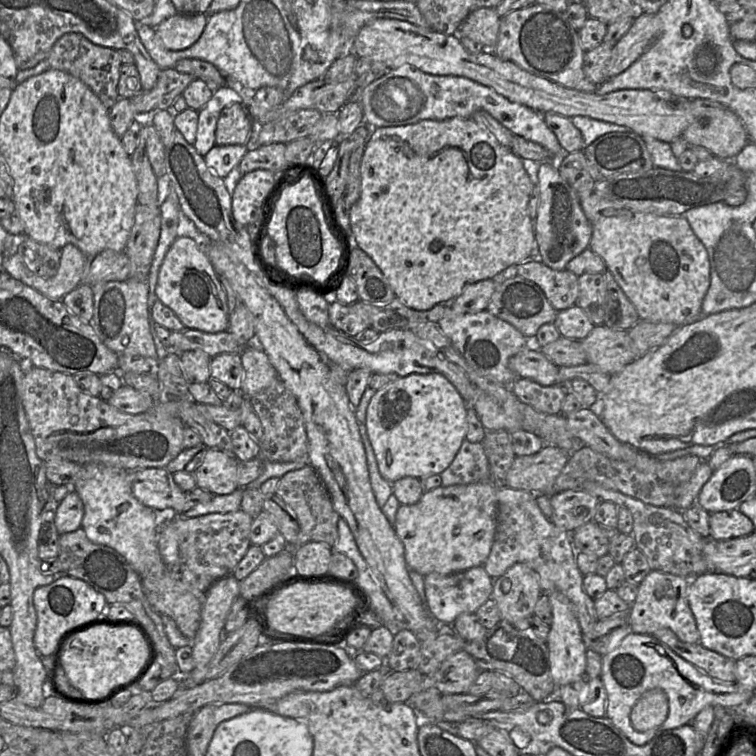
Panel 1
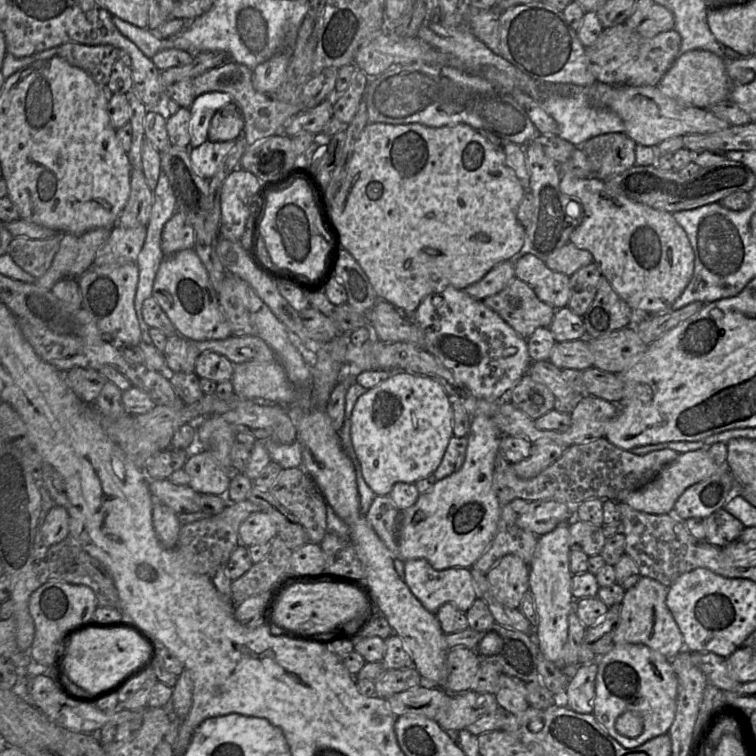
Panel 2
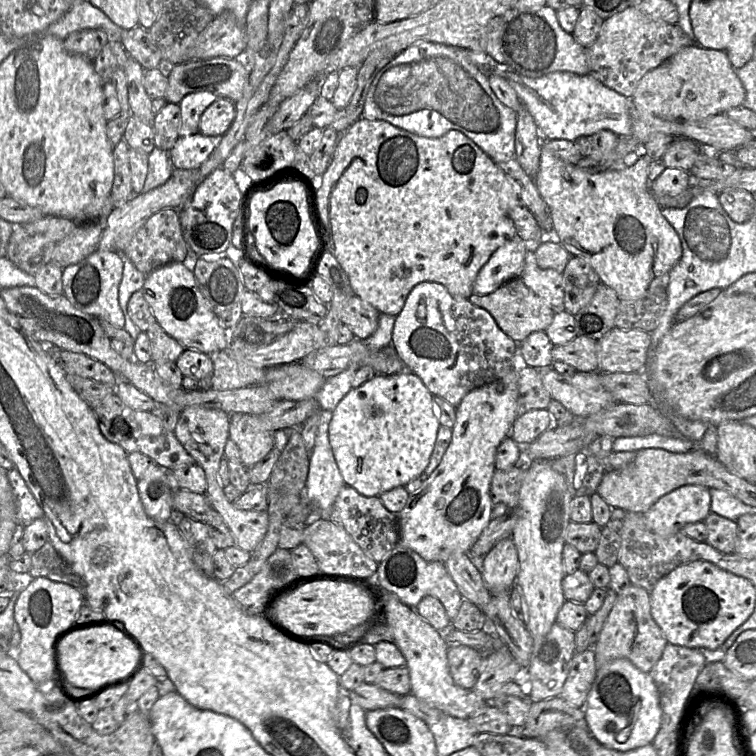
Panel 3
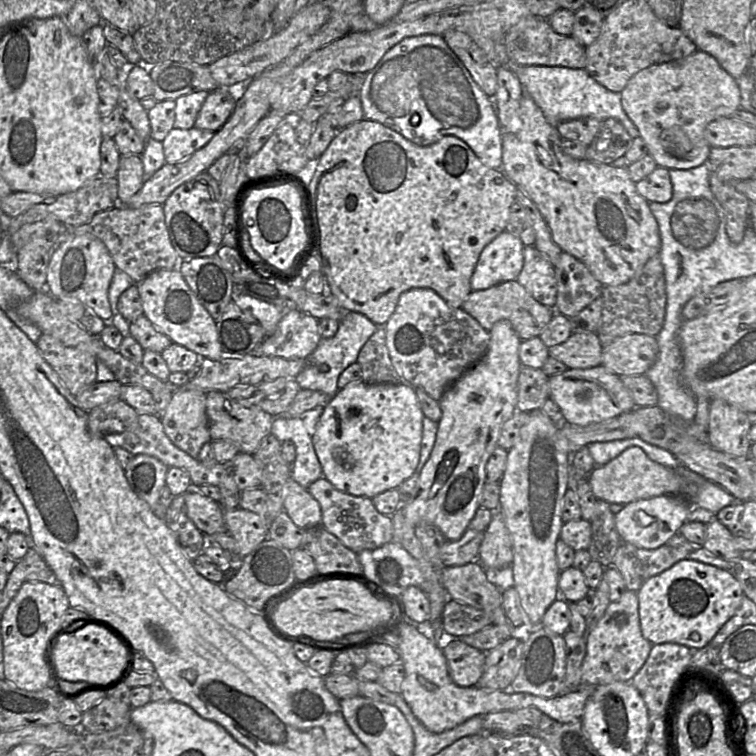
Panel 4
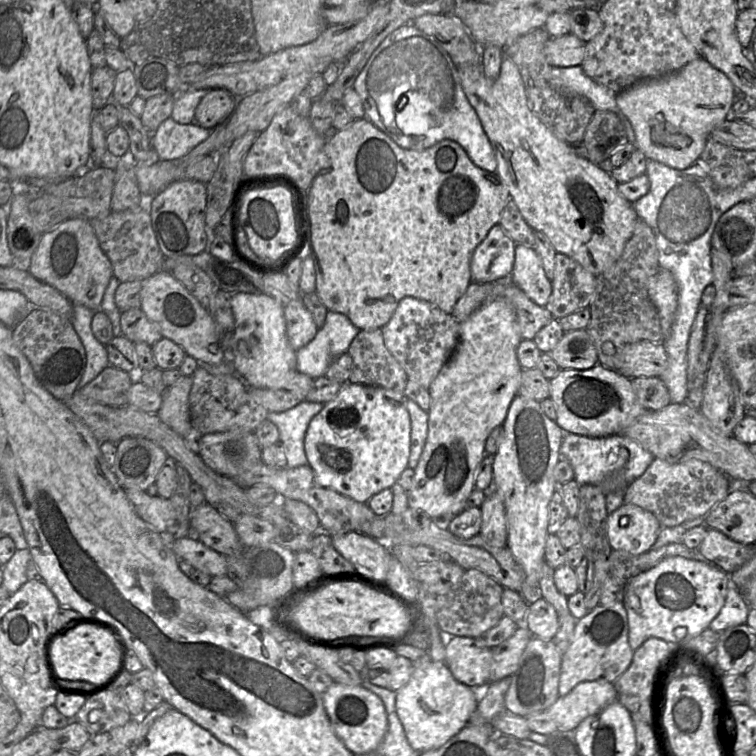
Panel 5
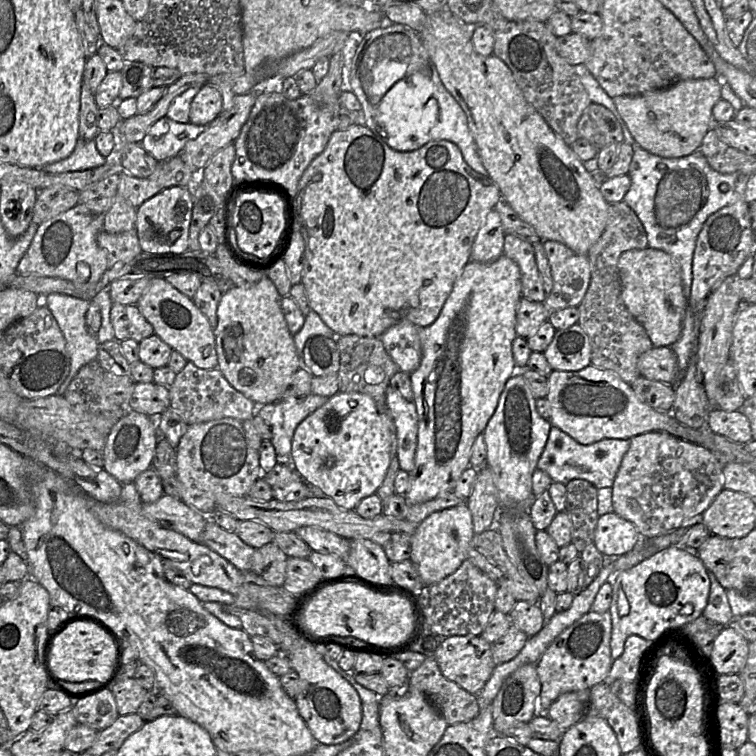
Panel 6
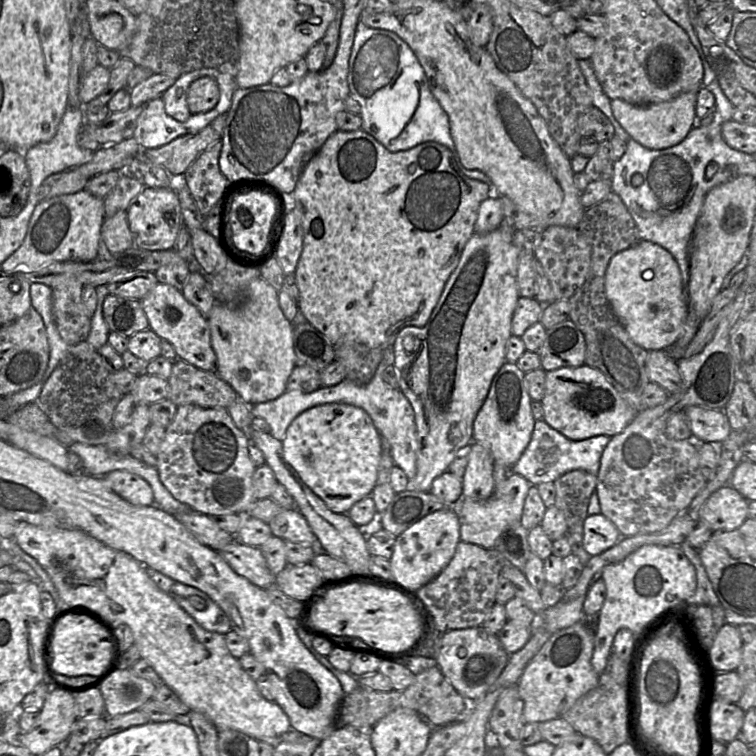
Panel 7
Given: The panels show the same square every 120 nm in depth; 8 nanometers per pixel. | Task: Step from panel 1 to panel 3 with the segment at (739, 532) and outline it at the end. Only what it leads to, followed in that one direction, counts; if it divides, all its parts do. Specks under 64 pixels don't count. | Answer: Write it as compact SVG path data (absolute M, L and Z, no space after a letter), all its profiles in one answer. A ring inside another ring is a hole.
M713 512L703 522L707 531L705 542L721 553L734 553L738 530L736 522Z

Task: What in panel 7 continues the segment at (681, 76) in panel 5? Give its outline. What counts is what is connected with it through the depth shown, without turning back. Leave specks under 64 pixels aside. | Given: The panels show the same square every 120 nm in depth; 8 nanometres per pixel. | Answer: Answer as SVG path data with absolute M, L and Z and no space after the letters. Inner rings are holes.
M697 91L685 92L670 101L648 105L633 105L621 99L613 99L611 110L631 139L648 149L661 150L679 144L696 125L696 99Z

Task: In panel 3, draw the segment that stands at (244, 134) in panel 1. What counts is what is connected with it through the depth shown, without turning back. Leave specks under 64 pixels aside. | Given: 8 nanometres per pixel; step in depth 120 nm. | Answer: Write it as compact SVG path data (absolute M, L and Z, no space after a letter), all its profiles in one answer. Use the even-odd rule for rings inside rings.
M219 97L201 115L198 133L205 136L223 136L230 129L235 118L235 102Z

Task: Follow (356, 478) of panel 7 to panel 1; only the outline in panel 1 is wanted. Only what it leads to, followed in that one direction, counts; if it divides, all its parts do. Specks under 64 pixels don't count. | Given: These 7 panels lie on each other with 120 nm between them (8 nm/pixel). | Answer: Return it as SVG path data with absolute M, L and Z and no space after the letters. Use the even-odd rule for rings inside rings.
M442 374L399 377L372 397L366 414L366 430L381 476L390 483L404 478L441 474L466 440L468 405Z

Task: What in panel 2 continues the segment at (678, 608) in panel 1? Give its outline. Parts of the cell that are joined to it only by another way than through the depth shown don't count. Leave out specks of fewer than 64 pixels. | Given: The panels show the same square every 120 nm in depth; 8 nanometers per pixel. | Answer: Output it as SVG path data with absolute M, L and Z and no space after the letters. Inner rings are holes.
M641 577L636 585L626 590L620 603L620 612L614 630L613 646L623 644L642 644L666 659L673 659L685 649L682 633L666 604L668 586L649 578Z

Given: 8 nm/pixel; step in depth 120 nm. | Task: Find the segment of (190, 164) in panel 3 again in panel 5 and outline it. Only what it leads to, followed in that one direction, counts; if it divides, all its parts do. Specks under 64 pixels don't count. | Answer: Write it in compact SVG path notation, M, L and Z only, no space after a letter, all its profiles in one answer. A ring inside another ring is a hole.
M170 117L151 134L151 145L158 159L178 160L205 141L211 131L195 122L180 124Z

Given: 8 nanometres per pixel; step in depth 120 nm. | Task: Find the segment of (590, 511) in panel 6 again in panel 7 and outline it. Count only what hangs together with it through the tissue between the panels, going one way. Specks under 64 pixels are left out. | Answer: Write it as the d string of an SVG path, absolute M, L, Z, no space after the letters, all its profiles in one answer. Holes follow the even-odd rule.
M573 470L563 474L553 482L556 490L554 506L563 513L568 532L583 533L583 524L588 516L587 509L590 498L596 489L596 481L596 476L584 470Z

